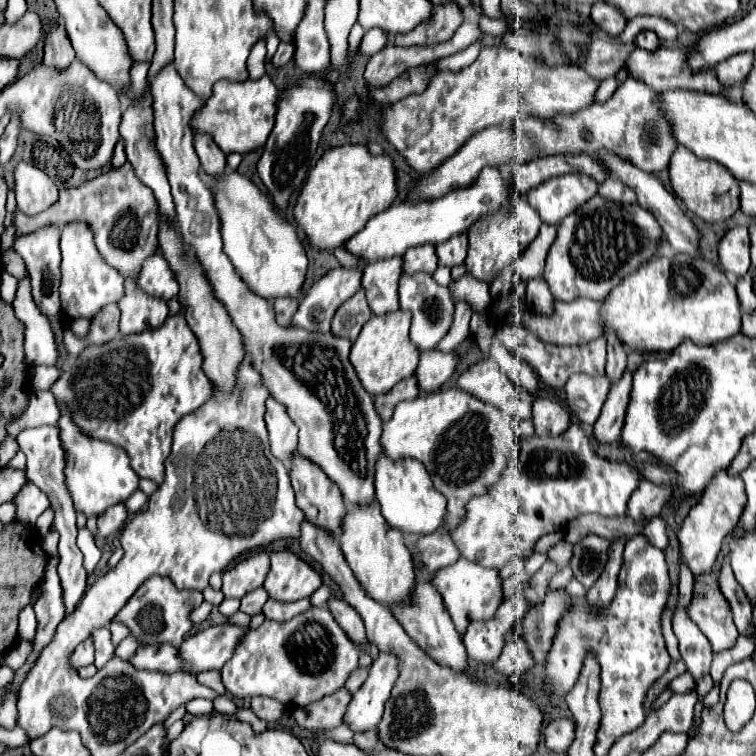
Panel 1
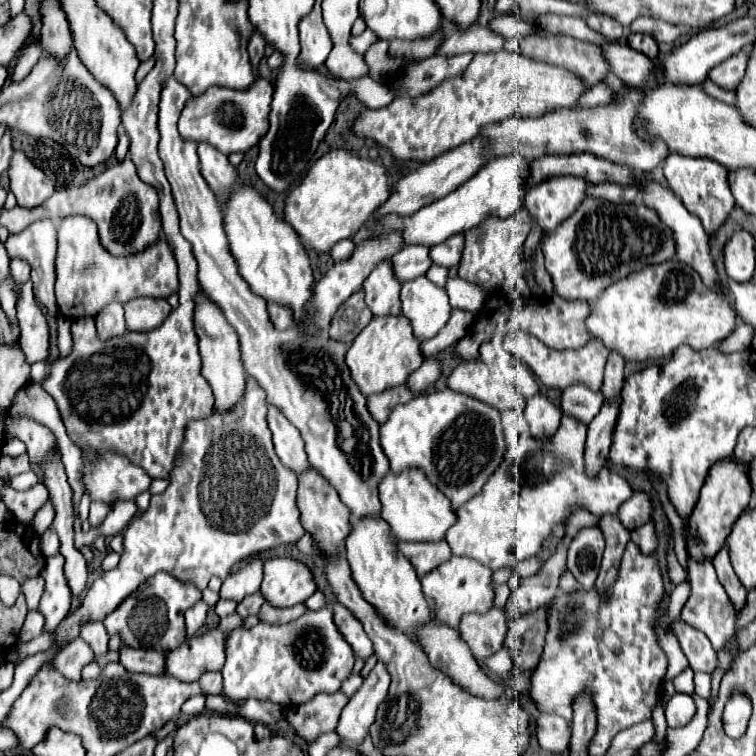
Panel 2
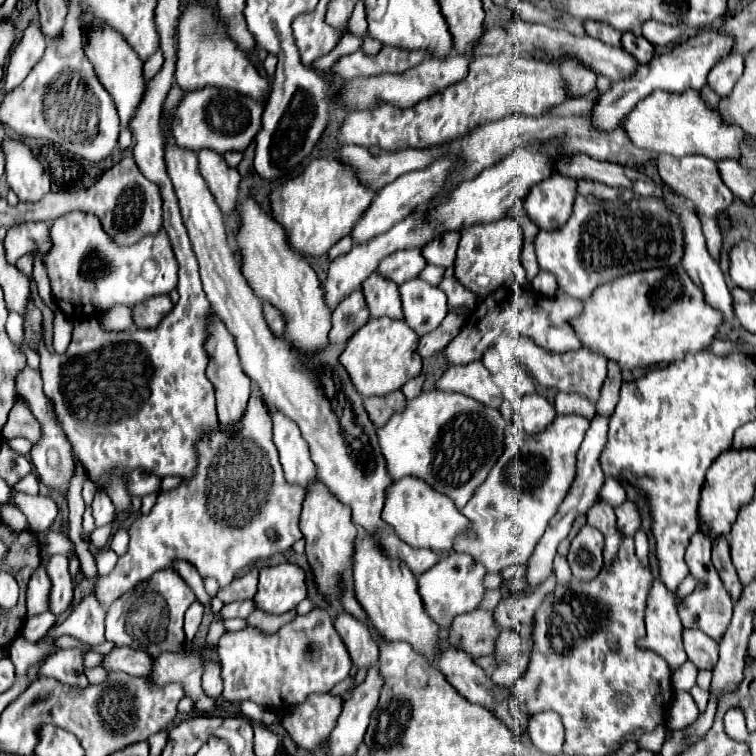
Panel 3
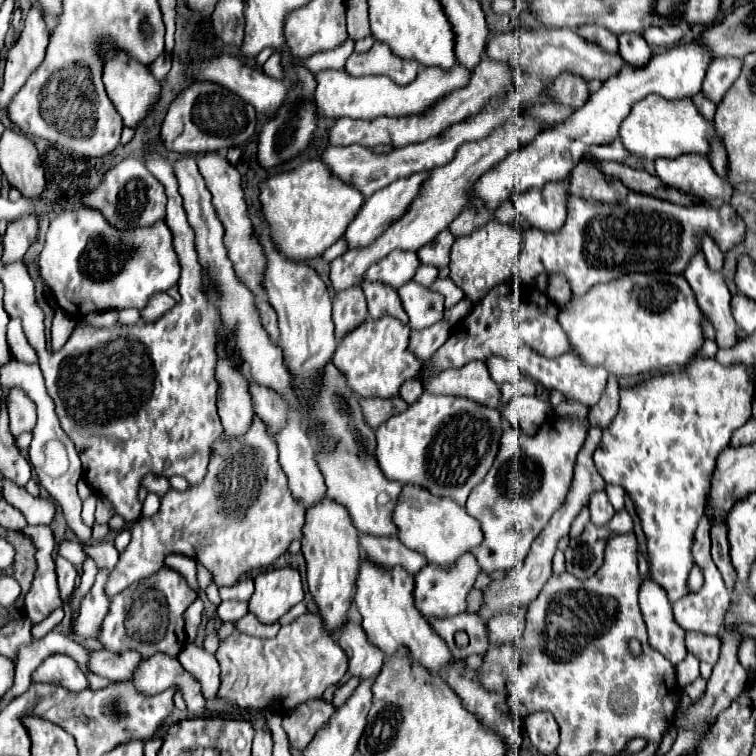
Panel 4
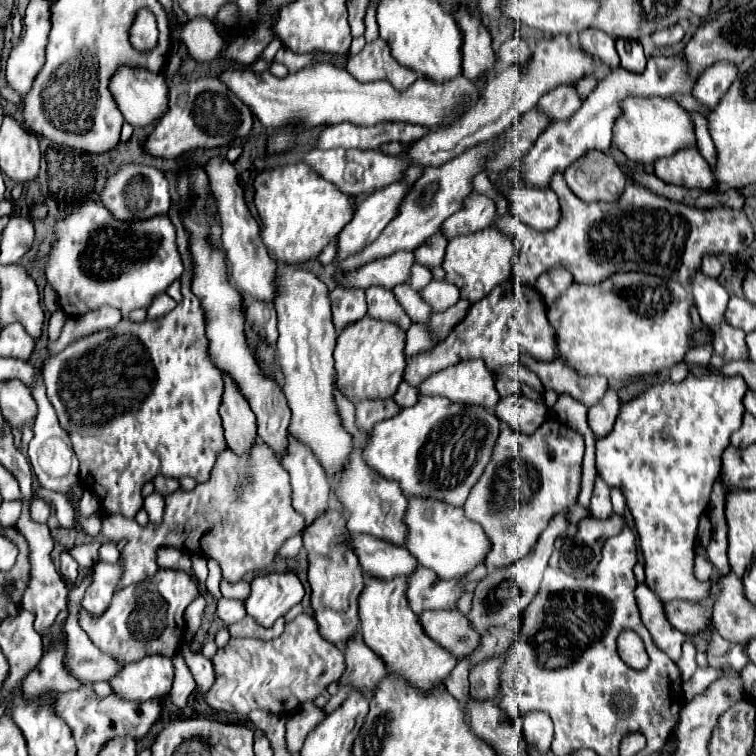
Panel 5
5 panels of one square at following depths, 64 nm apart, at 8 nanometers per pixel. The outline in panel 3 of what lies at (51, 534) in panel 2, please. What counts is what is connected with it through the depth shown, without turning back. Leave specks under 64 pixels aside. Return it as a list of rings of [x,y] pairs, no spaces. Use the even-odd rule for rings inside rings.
[[[46,530],[46,534],[44,534],[44,540],[46,540],[46,554],[48,556],[54,556],[54,554],[64,554],[64,556],[68,556],[70,554],[70,550],[74,552],[74,546],[72,546],[72,542],[70,540],[66,540],[60,532],[56,532],[56,530]]]

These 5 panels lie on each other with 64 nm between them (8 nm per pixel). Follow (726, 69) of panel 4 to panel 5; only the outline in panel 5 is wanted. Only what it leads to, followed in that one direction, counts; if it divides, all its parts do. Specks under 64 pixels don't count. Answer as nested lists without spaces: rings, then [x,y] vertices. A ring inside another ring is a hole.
[[[716,62],[706,68],[704,74],[700,74],[692,94],[698,98],[700,104],[714,108],[724,92],[730,88],[730,84],[736,80],[736,74],[738,66],[734,62]]]

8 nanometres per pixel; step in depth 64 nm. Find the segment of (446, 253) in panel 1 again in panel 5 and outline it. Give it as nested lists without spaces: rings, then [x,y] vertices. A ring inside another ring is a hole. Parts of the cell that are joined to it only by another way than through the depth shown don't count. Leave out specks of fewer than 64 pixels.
[[[438,232],[424,246],[414,250],[414,258],[416,258],[416,262],[420,262],[420,264],[424,264],[428,268],[442,266],[444,254],[446,254],[446,246],[448,246],[448,238]]]

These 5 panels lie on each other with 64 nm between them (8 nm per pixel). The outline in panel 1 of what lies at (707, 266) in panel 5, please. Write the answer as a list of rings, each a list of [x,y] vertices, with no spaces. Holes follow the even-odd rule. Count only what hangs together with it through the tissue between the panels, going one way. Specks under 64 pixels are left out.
[[[678,146],[670,162],[670,182],[676,196],[686,208],[706,222],[720,222],[732,218],[740,210],[740,186],[738,180],[718,162],[702,160],[692,154],[686,146]]]

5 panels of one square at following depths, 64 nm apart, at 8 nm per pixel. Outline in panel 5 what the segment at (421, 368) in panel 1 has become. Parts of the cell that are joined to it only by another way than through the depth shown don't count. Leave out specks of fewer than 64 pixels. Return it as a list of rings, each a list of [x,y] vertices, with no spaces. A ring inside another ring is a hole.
[[[402,382],[398,386],[398,392],[394,394],[394,400],[400,404],[400,406],[412,406],[418,402],[418,388],[416,386],[410,386],[408,382]]]

